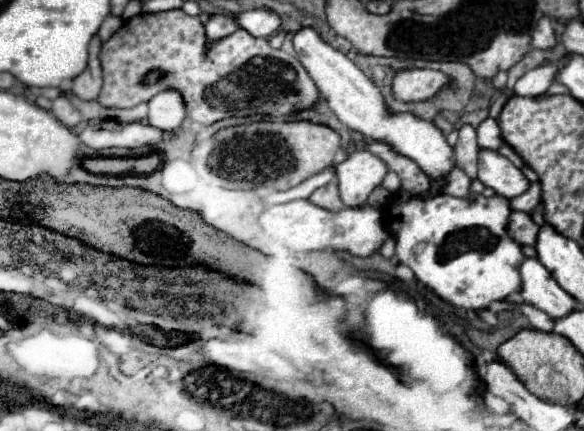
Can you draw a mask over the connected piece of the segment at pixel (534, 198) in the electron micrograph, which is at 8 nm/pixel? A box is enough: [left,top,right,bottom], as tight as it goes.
[511,186,541,212]

